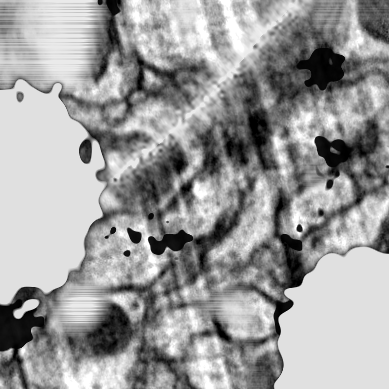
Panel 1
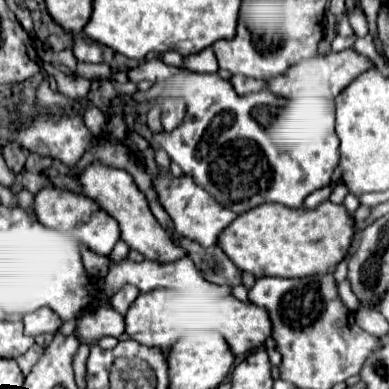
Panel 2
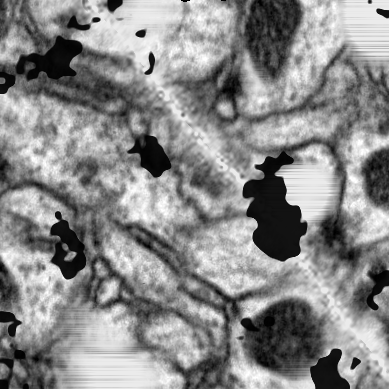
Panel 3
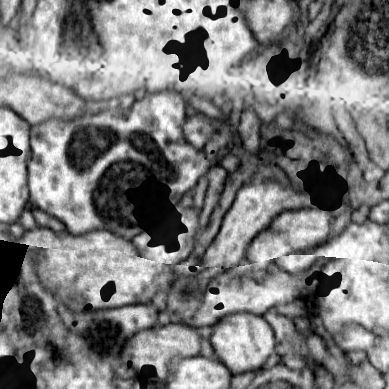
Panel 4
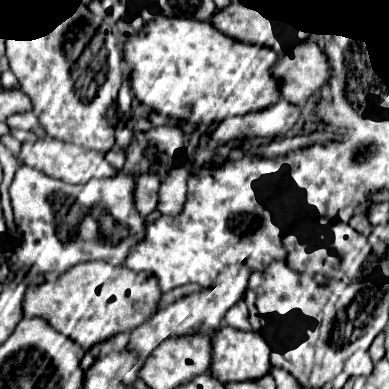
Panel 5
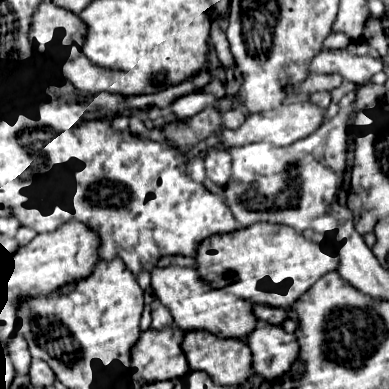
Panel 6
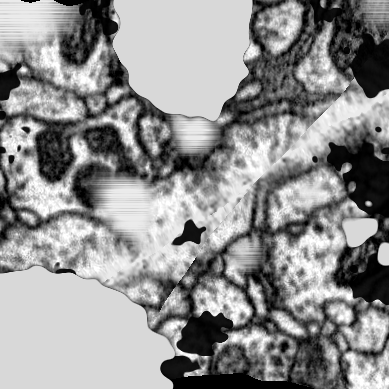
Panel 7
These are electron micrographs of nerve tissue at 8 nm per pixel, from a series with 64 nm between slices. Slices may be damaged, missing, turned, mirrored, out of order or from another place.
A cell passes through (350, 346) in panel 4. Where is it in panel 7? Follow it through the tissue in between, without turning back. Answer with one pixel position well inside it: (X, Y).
(340, 313)

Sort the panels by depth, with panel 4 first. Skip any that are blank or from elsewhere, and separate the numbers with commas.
4, 2, 1, 7, 3, 5, 6

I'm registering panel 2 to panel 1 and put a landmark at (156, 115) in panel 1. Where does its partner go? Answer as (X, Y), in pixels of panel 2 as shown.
(206, 94)

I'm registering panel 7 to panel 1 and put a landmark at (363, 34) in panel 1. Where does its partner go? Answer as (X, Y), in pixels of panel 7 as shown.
(332, 71)

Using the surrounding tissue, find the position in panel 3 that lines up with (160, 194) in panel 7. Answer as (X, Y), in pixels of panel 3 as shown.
(160, 189)

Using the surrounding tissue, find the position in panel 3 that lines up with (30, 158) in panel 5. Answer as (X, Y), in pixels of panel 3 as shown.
(317, 131)

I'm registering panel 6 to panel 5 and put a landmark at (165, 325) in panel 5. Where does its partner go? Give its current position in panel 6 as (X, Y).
(202, 293)

